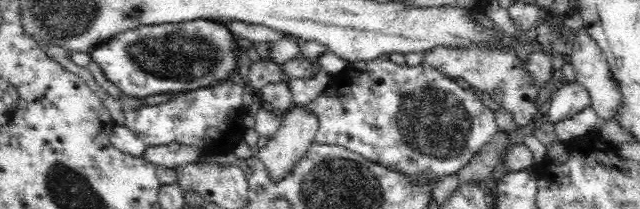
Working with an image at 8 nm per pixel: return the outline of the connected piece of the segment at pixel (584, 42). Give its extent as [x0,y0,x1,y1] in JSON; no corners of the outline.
[570,26,623,122]

